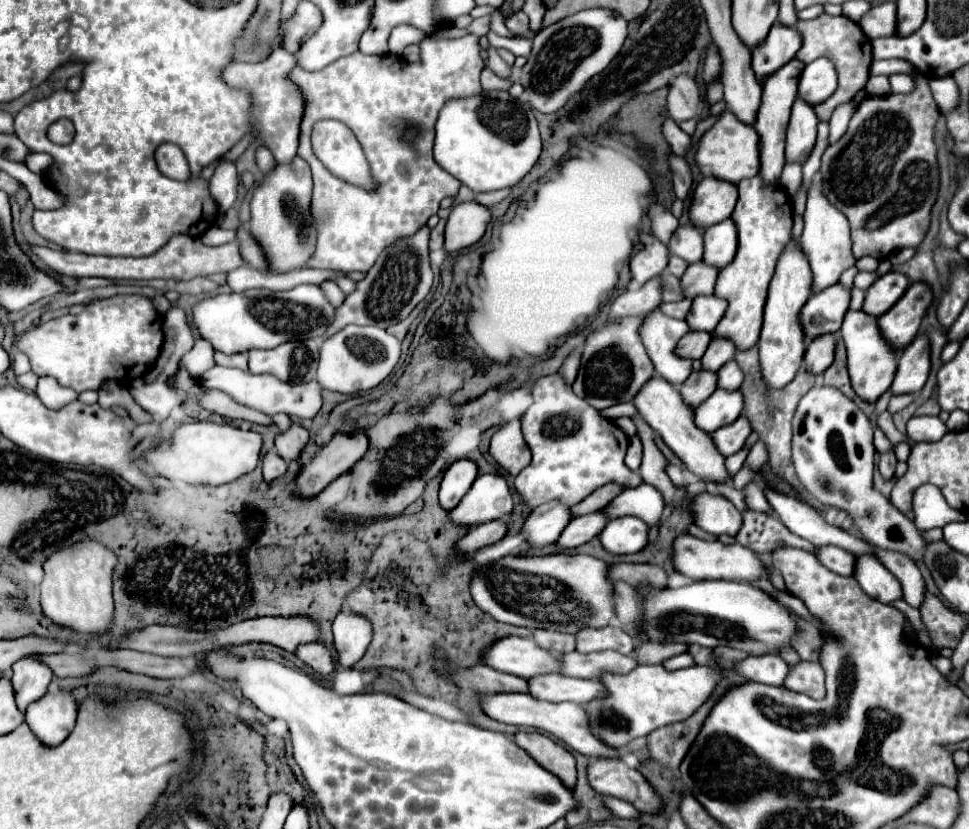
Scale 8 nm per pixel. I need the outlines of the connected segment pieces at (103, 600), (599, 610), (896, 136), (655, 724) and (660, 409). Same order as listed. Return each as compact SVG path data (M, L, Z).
M83 540L69 544L51 554L45 564L45 576L41 582L41 606L43 614L61 626L73 628L83 634L103 634L113 622L113 570L117 566L117 554L101 542Z
M549 554L549 556L503 556L499 558L497 562L491 562L491 564L485 564L481 568L477 568L471 576L471 582L469 582L469 592L473 596L473 602L487 614L491 614L495 620L499 622L507 622L507 624L513 624L513 626L525 626L525 628L553 628L553 630L559 630L559 632L569 632L569 634L575 634L577 630L581 628L603 628L603 626L609 626L615 618L615 608L613 608L613 584L607 580L607 564L603 560L597 560L593 556L585 556L585 554Z
M917 74L913 76L915 80L915 90L909 92L909 94L889 94L889 96L883 96L883 98L865 98L851 122L849 122L849 130L847 134L833 146L829 146L823 154L823 160L821 160L821 170L819 170L819 176L823 178L823 188L825 188L825 194L827 198L849 218L849 224L851 224L851 240L853 240L853 254L855 258L863 258L863 256L879 256L879 258L885 258L889 256L893 250L899 250L899 248L907 248L907 246L919 246L923 242L923 238L927 236L929 232L929 224L931 224L931 210L933 210L933 204L937 200L937 194L939 194L939 164L937 164L937 144L935 144L935 124L939 120L939 108L931 96L931 90L929 90L929 78Z
M645 664L637 666L627 676L605 672L601 682L607 688L607 696L595 698L583 706L589 716L589 730L609 748L621 748L665 724L691 716L705 702L705 696L713 692L713 684L717 684L719 678L721 670L717 666L691 666L685 670L667 672L661 664Z
M655 376L653 380L649 380L649 384L645 384L645 388L641 388L641 396L637 396L633 404L637 406L641 418L663 438L663 442L673 450L673 454L683 462L683 466L699 480L707 484L725 484L733 480L733 476L729 476L725 468L725 456L717 450L711 434L695 426L695 408L685 404L677 388L665 384L665 380Z

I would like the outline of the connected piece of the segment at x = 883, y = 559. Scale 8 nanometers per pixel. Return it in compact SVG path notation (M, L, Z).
M871 544L871 548L873 548L877 560L901 582L903 600L907 604L911 604L913 608L919 608L921 600L925 596L925 582L921 578L919 568L915 566L915 562L909 560L909 556L903 552L885 550L885 548L873 546L873 544Z

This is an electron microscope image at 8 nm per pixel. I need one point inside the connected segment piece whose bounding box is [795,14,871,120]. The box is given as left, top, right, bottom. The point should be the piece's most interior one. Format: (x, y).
(841, 40)

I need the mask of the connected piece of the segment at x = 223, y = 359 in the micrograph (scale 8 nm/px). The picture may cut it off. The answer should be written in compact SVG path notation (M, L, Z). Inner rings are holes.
M215 352L215 364L219 364L219 366L239 368L239 370L247 370L247 356L245 356L245 354L225 356L225 354L221 354L221 352Z

